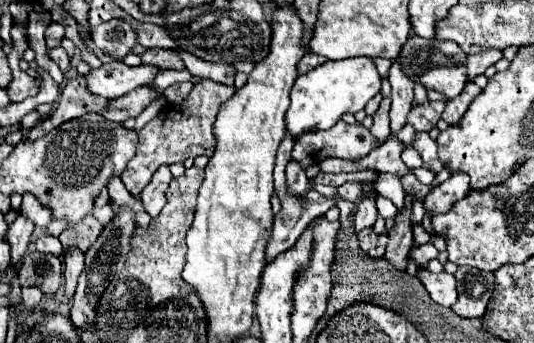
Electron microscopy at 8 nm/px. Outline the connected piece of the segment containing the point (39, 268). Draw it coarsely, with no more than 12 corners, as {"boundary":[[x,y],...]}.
{"boundary":[[29,253],[21,265],[23,287],[55,295],[63,263],[55,255]]}

